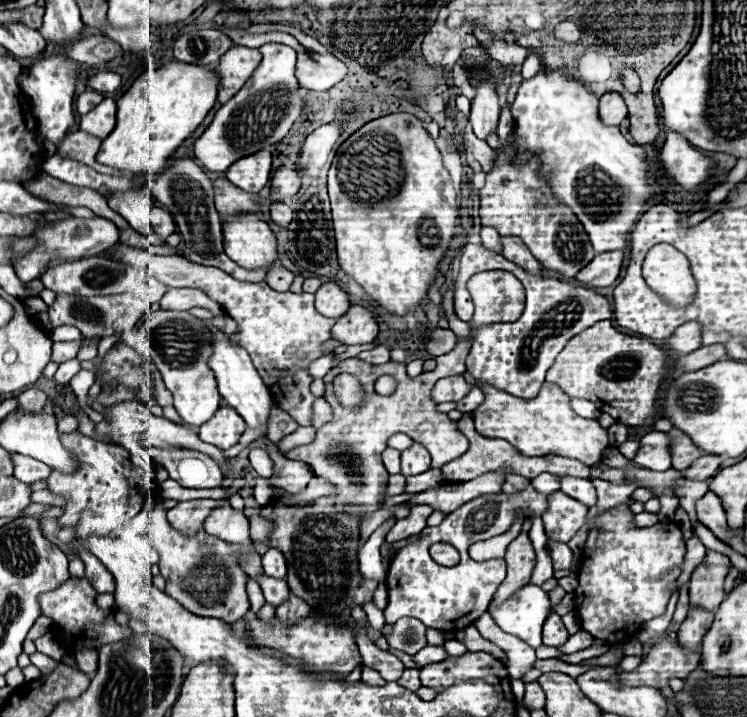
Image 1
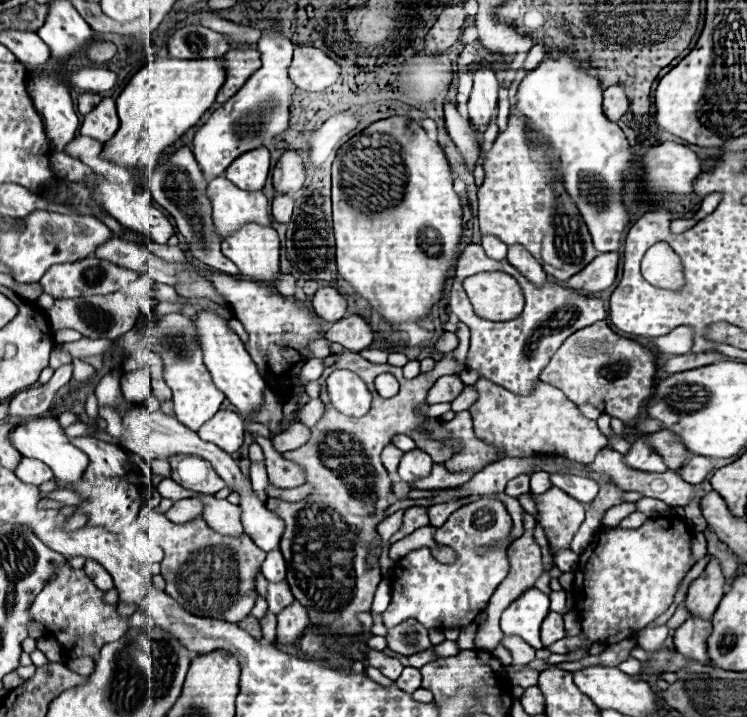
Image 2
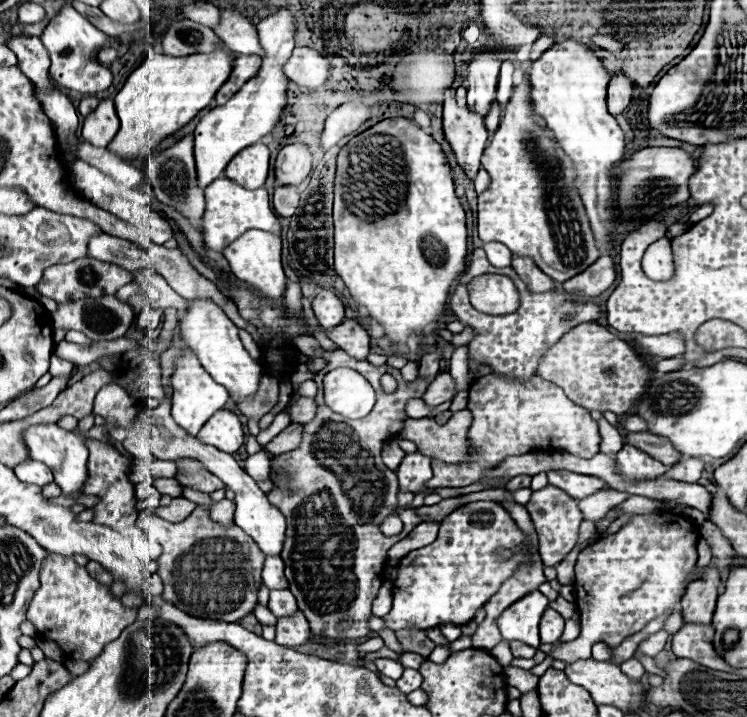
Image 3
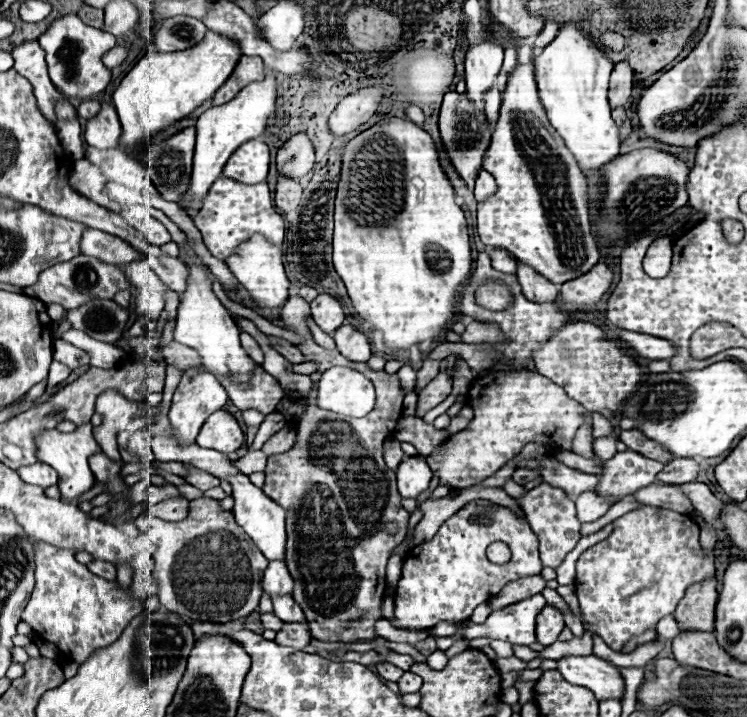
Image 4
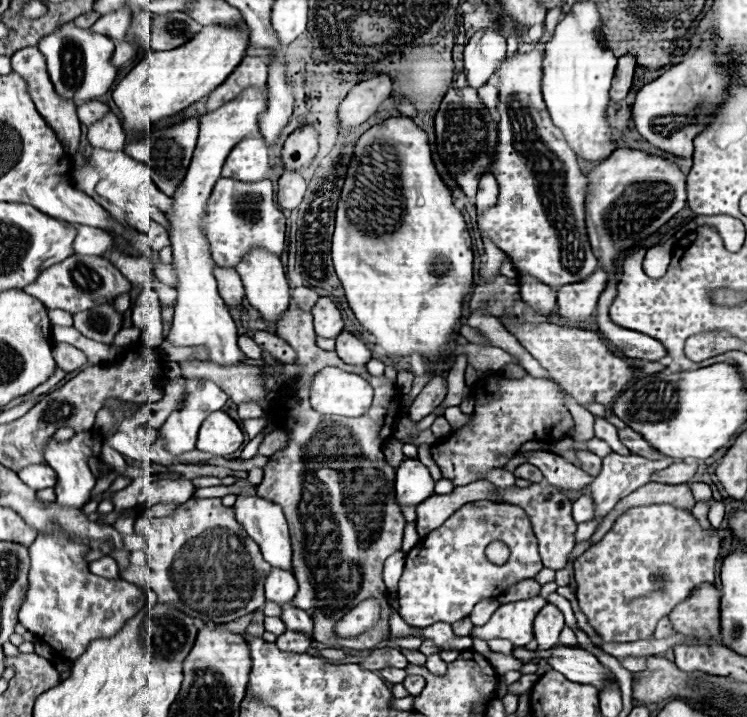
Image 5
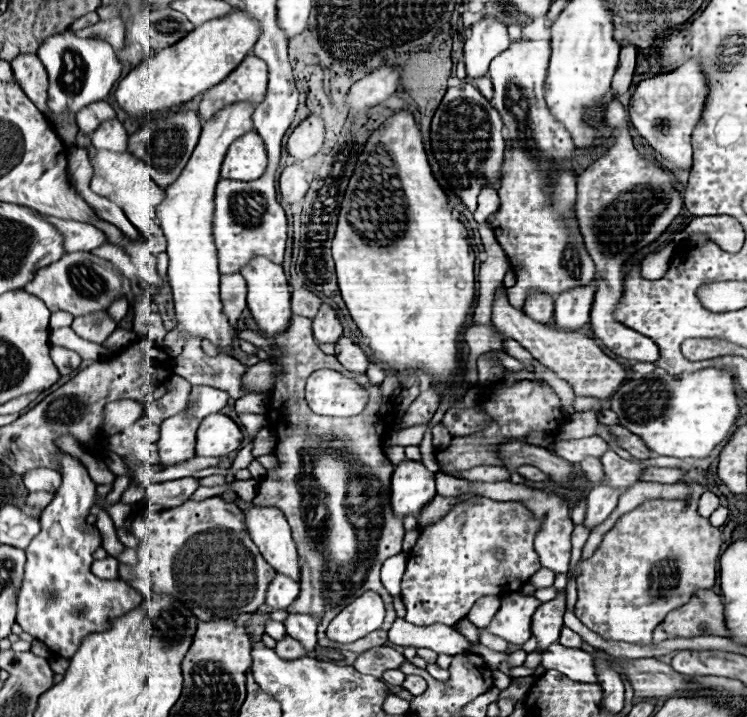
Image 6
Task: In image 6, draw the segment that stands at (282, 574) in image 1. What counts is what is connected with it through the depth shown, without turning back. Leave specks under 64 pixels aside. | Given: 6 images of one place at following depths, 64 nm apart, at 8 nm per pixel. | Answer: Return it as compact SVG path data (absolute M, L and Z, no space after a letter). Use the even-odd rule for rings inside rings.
M276 576L272 578L268 592L266 592L266 604L270 608L282 608L286 610L298 596L298 584L294 580L288 580L288 576Z

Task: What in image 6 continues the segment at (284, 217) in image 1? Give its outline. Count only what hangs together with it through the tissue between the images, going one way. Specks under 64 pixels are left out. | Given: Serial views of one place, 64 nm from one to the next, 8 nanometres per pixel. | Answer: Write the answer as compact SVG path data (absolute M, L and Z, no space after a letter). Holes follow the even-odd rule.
M290 164L284 168L280 180L280 194L282 194L282 200L286 204L296 204L304 198L304 194L308 192L308 182L306 182L306 172L300 164Z

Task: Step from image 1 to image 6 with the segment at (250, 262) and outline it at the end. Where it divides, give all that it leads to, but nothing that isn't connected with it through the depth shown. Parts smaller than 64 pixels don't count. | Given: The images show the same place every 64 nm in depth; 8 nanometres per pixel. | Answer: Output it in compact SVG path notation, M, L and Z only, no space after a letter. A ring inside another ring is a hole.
M258 256L256 260L252 260L252 264L244 266L244 272L240 272L248 284L248 308L258 324L258 330L268 336L274 338L276 334L284 332L284 328L288 328L288 320L292 316L290 310L290 284L286 280L286 274L282 270L280 264L272 264L272 260L268 260L266 256Z

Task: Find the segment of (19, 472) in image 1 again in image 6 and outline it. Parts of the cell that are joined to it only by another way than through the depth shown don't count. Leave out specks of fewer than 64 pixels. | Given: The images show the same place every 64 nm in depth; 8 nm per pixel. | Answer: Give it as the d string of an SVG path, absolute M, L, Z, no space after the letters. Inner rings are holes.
M34 468L22 476L22 482L28 492L56 492L60 486L60 472L50 468Z

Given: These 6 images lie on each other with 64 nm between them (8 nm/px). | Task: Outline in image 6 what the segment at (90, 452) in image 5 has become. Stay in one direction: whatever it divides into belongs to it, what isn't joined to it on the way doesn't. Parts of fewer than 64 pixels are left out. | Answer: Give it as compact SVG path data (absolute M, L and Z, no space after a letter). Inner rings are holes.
M58 452L56 460L60 464L62 482L54 492L54 500L44 508L40 534L26 548L28 562L24 586L18 594L16 622L58 656L70 658L80 648L84 636L108 630L112 620L138 608L144 596L124 580L100 580L90 572L94 562L92 552L102 544L100 536L90 534L94 526L86 524L86 516L96 502L96 484L76 456ZM44 532L52 532L50 538L44 538Z

